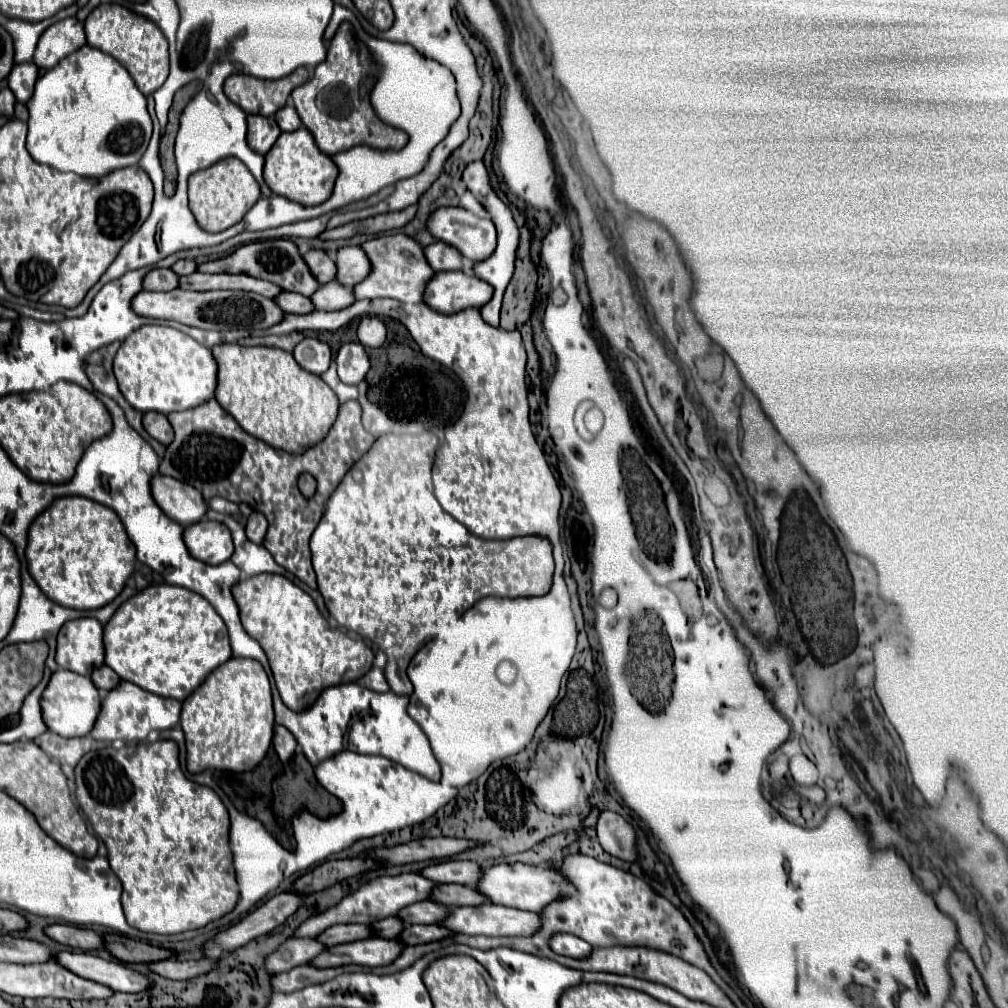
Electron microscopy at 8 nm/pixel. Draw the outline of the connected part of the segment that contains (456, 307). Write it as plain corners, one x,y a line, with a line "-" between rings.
461,270
457,272
445,272
445,274
433,274
433,278
425,286
423,300
429,302
429,306
443,314
453,314
469,306
481,308
487,304
493,296
493,288
479,280
473,274
465,274

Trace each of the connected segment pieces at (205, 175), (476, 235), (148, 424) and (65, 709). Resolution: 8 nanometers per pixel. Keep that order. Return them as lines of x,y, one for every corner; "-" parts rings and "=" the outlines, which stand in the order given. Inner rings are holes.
225,158
217,164
195,172
189,178
189,208
197,224
207,232
223,232
237,224
245,212
259,200
259,184
239,158
=
441,206
429,220
427,230
433,238
457,248
473,262
485,260
495,250
495,224
459,206
=
145,412
143,426
155,440
159,440
165,446
173,440
173,428
171,428
167,416
161,412
=
55,670
51,674
51,680
45,688
45,694
41,696
41,712
45,718
45,726
63,736
63,738
73,738
73,736
85,736
93,728
93,722
99,712
99,694
97,688
93,686
91,678
75,674
71,670

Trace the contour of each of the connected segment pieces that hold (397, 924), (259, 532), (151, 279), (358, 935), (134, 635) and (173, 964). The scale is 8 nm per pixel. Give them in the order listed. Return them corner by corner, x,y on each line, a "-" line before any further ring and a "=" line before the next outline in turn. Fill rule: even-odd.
391,916
391,918
383,918
381,922
373,922
371,926
373,926
375,936
379,936
379,938
389,938
389,940
395,938
395,936
403,930
403,922
397,920
395,916
=
253,512
245,526
246,535
255,542
255,544
261,544
263,542
263,536
265,536
265,530
267,530
267,520
261,512
=
153,268
143,278
143,290
173,290
177,288
177,274
171,268
=
341,924
341,926
331,926
325,930
325,934
319,934
317,940
325,942
325,946
335,946
335,944
345,944
353,940
363,940
371,936
371,928
365,924
=
157,584
147,586
129,600
125,600
111,620
103,626
103,644
105,644
105,664
113,668
121,680
129,680
143,690
153,694
185,700
219,664
231,658
231,646
225,622
213,610
213,606
199,594
189,592
181,586
=
175,958
169,960
159,960
159,962
151,962
147,964
151,972
163,976
163,978
173,978
173,980
189,980
193,976
205,974
215,966
215,960
195,960
195,962
179,962

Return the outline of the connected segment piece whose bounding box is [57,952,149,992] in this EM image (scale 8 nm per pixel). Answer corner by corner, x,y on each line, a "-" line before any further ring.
57,952
57,964
73,970
81,978
101,982
115,992
143,992
149,986
149,978
127,968
117,960
103,960
85,952

